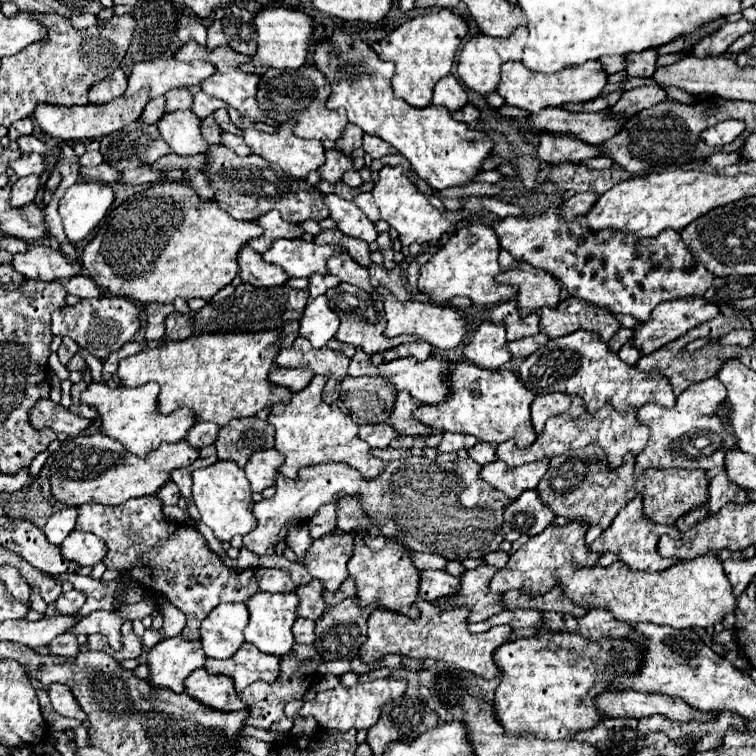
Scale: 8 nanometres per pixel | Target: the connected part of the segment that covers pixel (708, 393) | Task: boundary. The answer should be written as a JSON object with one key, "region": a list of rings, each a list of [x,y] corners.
{"region":[[[716,378],[688,386],[678,398],[672,410],[656,404],[644,404],[636,412],[638,424],[648,426],[650,440],[646,448],[636,456],[636,476],[648,468],[684,468],[684,470],[712,470],[724,464],[724,452],[734,448],[734,438],[726,432],[724,424],[714,416],[720,402],[726,398],[726,388]]]}

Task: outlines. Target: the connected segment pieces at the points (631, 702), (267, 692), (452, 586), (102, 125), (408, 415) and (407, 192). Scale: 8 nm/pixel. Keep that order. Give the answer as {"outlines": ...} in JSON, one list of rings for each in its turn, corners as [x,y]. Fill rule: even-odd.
{"outlines":[[[[634,690],[604,692],[600,698],[596,698],[596,710],[602,716],[610,716],[610,718],[618,718],[618,716],[642,718],[650,714],[662,714],[672,720],[692,720],[692,718],[704,720],[716,716],[716,712],[692,710],[692,706],[686,706],[682,700],[670,700],[662,694],[644,694]]],[[[296,644],[290,654],[280,658],[280,676],[276,678],[276,682],[270,682],[270,684],[268,682],[254,682],[238,694],[240,700],[244,700],[244,704],[248,704],[246,706],[246,710],[248,710],[246,724],[254,726],[254,728],[268,730],[268,732],[288,732],[294,722],[284,716],[284,706],[290,700],[302,698],[306,694],[306,690],[312,686],[312,682],[316,678],[318,664],[320,664],[320,654],[312,646]]],[[[422,570],[420,574],[420,598],[436,600],[450,596],[458,588],[458,578],[444,570]]],[[[148,90],[140,92],[138,96],[120,96],[108,104],[86,104],[86,106],[60,106],[60,104],[38,104],[34,118],[40,128],[56,138],[56,140],[70,140],[70,138],[102,138],[116,130],[122,130],[130,122],[138,120],[144,106],[148,102]]],[[[398,392],[396,394],[396,404],[392,408],[392,416],[388,418],[390,426],[396,428],[400,434],[412,434],[412,436],[428,436],[432,430],[418,420],[412,418],[412,410],[418,408],[420,402],[414,402],[408,392]]],[[[384,166],[380,170],[380,178],[374,184],[372,196],[376,206],[380,208],[382,220],[386,220],[398,232],[398,240],[402,242],[402,246],[410,246],[412,242],[418,242],[418,244],[432,242],[432,240],[438,240],[442,234],[454,230],[454,218],[436,210],[428,202],[428,198],[422,192],[418,192],[418,188],[402,174],[400,166]]]]}

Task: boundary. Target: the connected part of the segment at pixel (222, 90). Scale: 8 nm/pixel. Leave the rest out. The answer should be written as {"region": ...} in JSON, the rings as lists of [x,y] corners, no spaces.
{"region":[[[190,38],[186,44],[182,44],[182,46],[174,52],[174,58],[176,58],[176,60],[186,60],[186,62],[188,62],[188,60],[204,60],[204,62],[214,64],[216,72],[214,72],[210,78],[206,78],[206,80],[200,84],[200,88],[202,88],[208,96],[214,96],[214,98],[224,100],[226,104],[230,104],[232,108],[236,108],[236,110],[238,110],[244,118],[248,118],[248,120],[252,120],[252,122],[268,122],[266,114],[258,108],[258,102],[256,102],[258,76],[256,76],[256,74],[246,74],[246,72],[242,72],[242,70],[238,68],[242,62],[248,60],[248,56],[238,56],[232,48],[226,48],[226,46],[220,46],[220,48],[214,48],[214,50],[206,50],[206,46],[200,46],[200,44],[196,44],[196,42]]]}

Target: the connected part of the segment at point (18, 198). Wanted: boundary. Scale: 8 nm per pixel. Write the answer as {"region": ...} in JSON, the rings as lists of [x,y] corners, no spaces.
{"region":[[[26,176],[26,178],[18,178],[14,184],[12,184],[12,206],[20,208],[24,204],[30,204],[36,196],[36,190],[40,186],[40,178],[38,176]]]}

